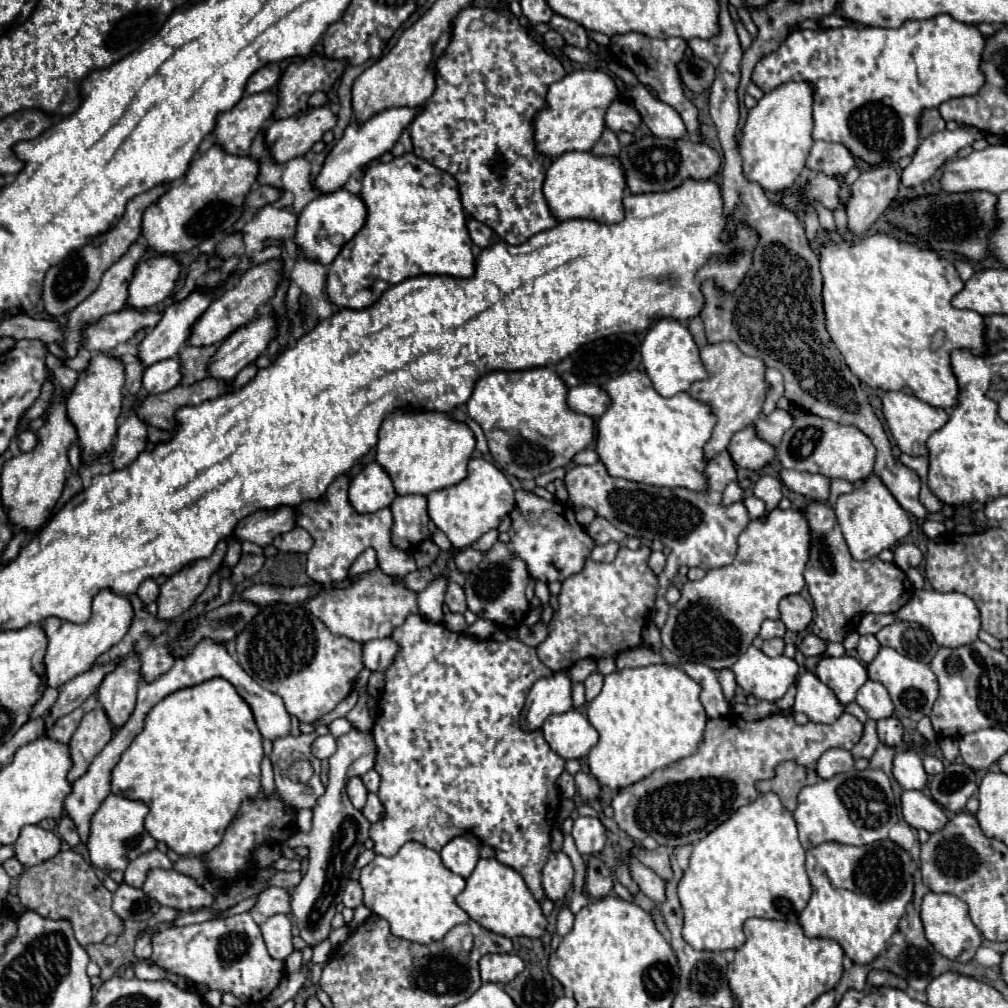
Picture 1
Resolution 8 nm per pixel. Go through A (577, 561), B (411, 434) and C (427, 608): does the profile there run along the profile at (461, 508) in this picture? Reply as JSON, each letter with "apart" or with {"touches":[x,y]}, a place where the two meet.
{"A":{"touches":[514,502]},"B":{"touches":[454,484]},"C":"apart"}

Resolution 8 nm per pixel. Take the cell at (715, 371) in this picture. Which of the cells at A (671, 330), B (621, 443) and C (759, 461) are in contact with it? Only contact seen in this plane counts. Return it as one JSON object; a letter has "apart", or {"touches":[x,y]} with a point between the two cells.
{"A":{"touches":[705,370]},"B":{"touches":[714,424]},"C":{"touches":[736,432]}}

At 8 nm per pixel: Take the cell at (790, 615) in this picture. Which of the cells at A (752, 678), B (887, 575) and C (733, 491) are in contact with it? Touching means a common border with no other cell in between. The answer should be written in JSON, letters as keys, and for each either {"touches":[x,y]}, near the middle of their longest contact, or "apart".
{"A":"apart","B":{"touches":[812,613]},"C":"apart"}

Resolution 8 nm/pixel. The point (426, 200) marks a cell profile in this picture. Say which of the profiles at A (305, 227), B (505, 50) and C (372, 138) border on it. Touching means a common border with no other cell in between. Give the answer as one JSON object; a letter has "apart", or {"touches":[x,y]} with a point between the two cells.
{"A":{"touches":[356,232]},"B":{"touches":[445,172]},"C":{"touches":[371,163]}}

